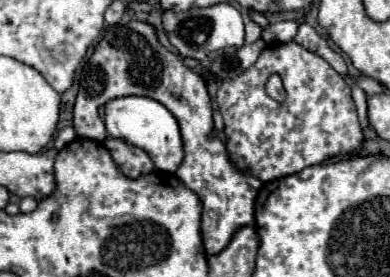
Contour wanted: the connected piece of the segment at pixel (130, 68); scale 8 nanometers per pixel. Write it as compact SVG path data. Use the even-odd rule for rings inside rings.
M129 21L127 25L107 27L101 43L95 47L95 53L79 73L79 85L81 87L73 109L73 127L77 137L81 139L105 141L107 131L105 123L99 117L99 107L117 97L143 95L163 103L177 117L185 149L185 157L177 169L177 177L201 197L201 237L207 255L221 253L229 245L237 229L255 225L253 207L263 183L233 165L225 143L217 141L217 137L213 135L213 109L205 79L185 67L175 53L161 47L155 29L149 23Z

